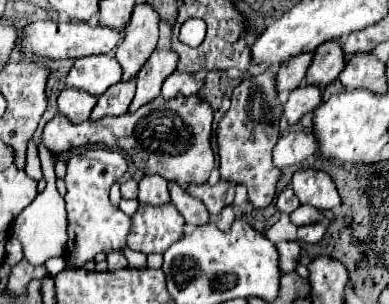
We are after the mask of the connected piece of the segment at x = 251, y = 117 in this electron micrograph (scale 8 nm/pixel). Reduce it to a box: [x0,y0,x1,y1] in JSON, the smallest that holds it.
[217,71,283,209]

